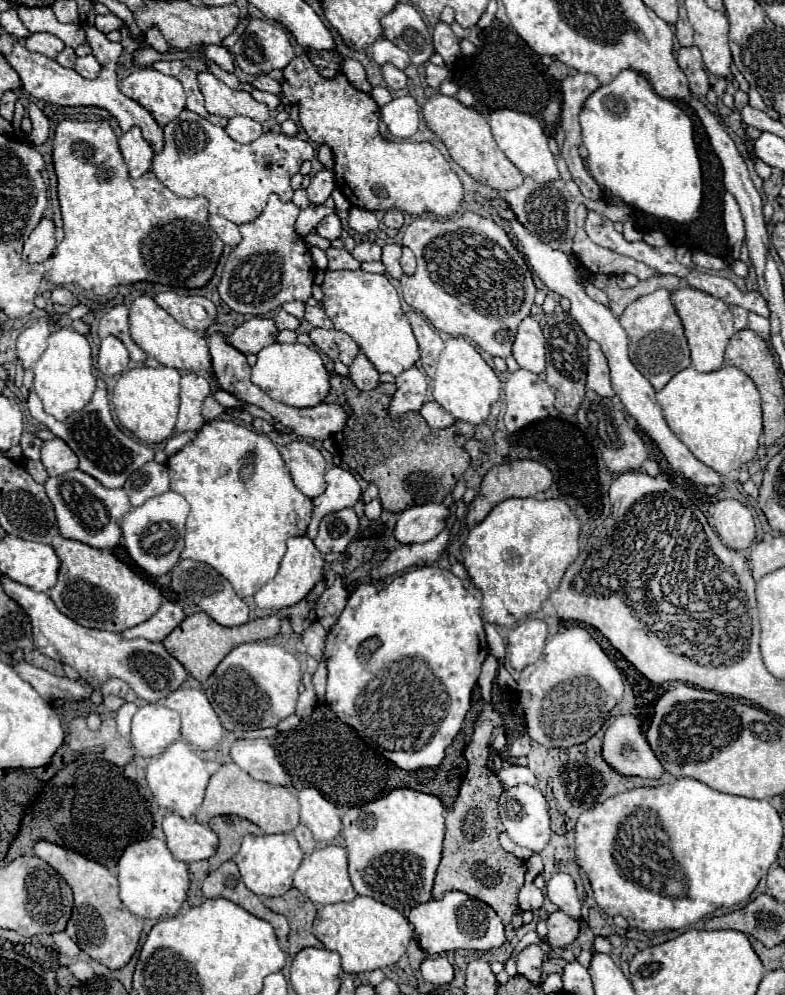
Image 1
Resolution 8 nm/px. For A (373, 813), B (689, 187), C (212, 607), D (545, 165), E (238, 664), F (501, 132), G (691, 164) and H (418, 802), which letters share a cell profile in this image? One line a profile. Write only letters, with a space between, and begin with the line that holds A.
A H
B G
C
D F
E

